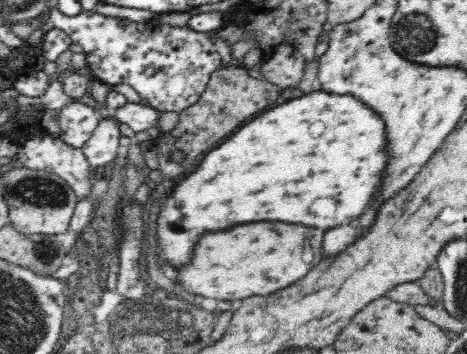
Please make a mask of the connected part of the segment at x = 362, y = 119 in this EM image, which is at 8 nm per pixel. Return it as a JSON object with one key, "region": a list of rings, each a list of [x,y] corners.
{"region":[[[309,92],[301,98],[293,98],[261,116],[257,116],[255,120],[251,120],[249,124],[245,124],[243,128],[239,128],[231,138],[227,138],[219,148],[211,150],[205,154],[203,162],[199,164],[199,168],[191,174],[187,174],[185,178],[181,178],[177,186],[173,188],[171,196],[166,197],[157,218],[157,232],[159,236],[157,242],[157,257],[161,258],[165,264],[169,264],[171,268],[183,268],[195,250],[195,244],[199,242],[201,234],[205,232],[219,232],[219,230],[227,230],[231,226],[237,224],[247,224],[247,222],[259,222],[259,220],[281,220],[281,222],[291,222],[291,224],[305,224],[305,226],[315,226],[315,228],[331,228],[331,226],[341,226],[343,220],[347,218],[357,218],[359,214],[365,212],[365,208],[373,202],[375,198],[375,190],[379,188],[381,176],[383,176],[383,168],[387,162],[387,156],[383,152],[383,142],[385,142],[385,130],[383,130],[383,120],[379,116],[375,116],[375,112],[371,112],[371,108],[367,108],[363,102],[355,100],[354,96],[347,94],[327,94],[327,92]]]}

